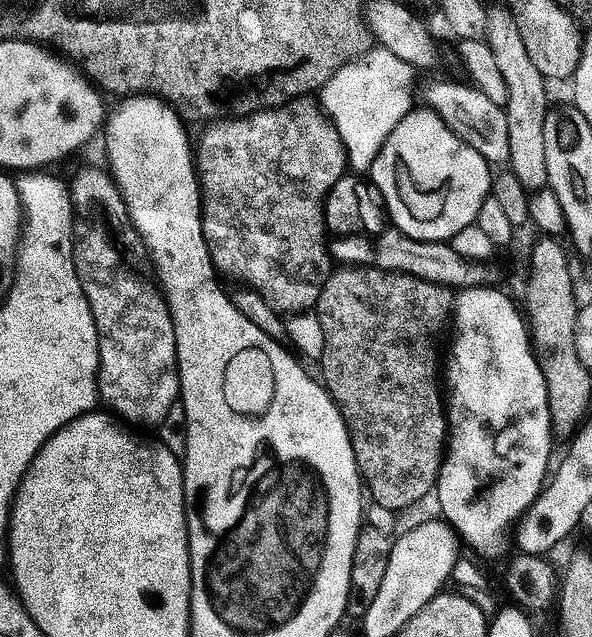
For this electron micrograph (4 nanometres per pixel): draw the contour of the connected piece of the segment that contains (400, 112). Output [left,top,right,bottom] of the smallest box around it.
[321,47,416,174]

